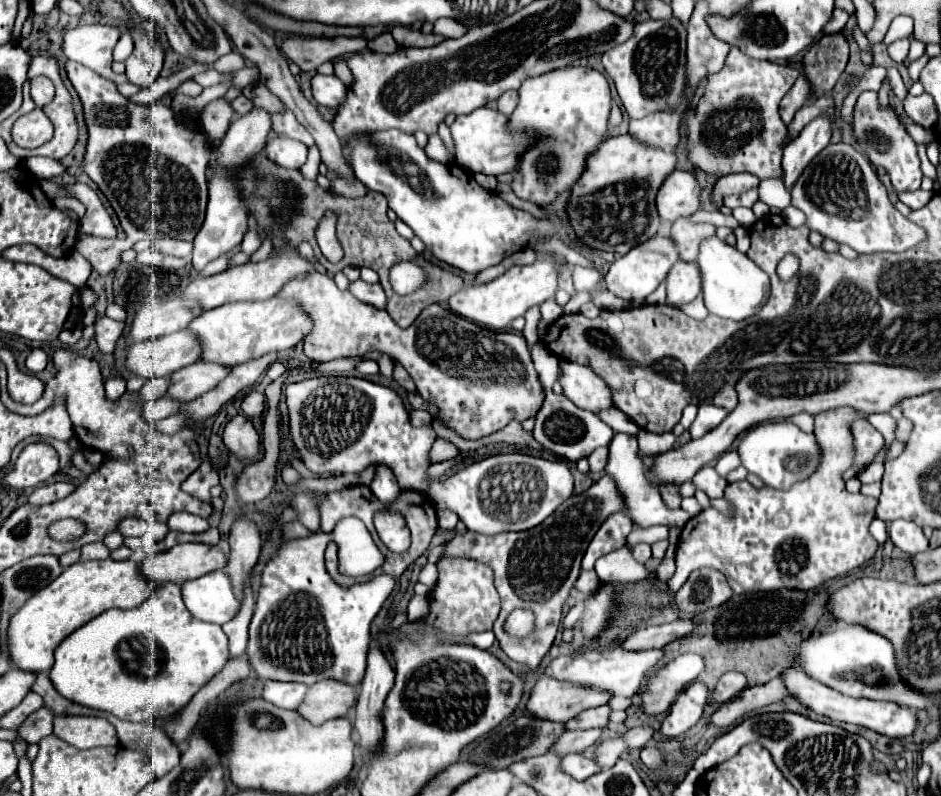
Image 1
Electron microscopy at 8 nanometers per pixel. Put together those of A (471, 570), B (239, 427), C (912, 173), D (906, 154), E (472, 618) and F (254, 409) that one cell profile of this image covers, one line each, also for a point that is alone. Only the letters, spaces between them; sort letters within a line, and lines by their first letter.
A E
B
C D
F

